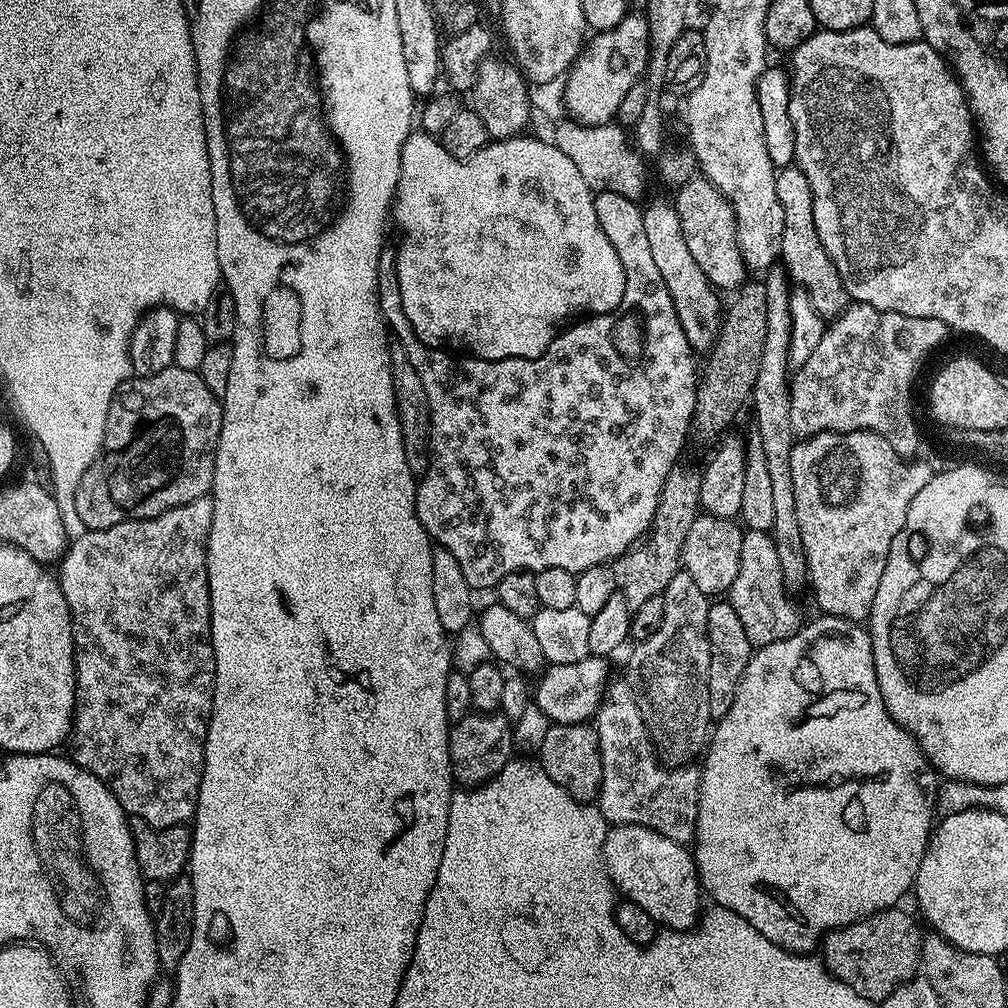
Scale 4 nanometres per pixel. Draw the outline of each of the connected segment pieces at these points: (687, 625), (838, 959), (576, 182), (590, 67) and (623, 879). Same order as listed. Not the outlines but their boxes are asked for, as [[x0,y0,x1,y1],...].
[[626,570,714,766],[823,906,921,1002],[390,130,626,360],[563,14,650,128],[603,824,702,932]]

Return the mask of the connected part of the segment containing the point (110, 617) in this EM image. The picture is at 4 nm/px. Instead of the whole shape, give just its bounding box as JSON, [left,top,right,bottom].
[58,496,216,828]

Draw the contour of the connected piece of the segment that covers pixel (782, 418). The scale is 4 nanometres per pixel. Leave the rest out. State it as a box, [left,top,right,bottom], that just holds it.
[750,266,808,585]

